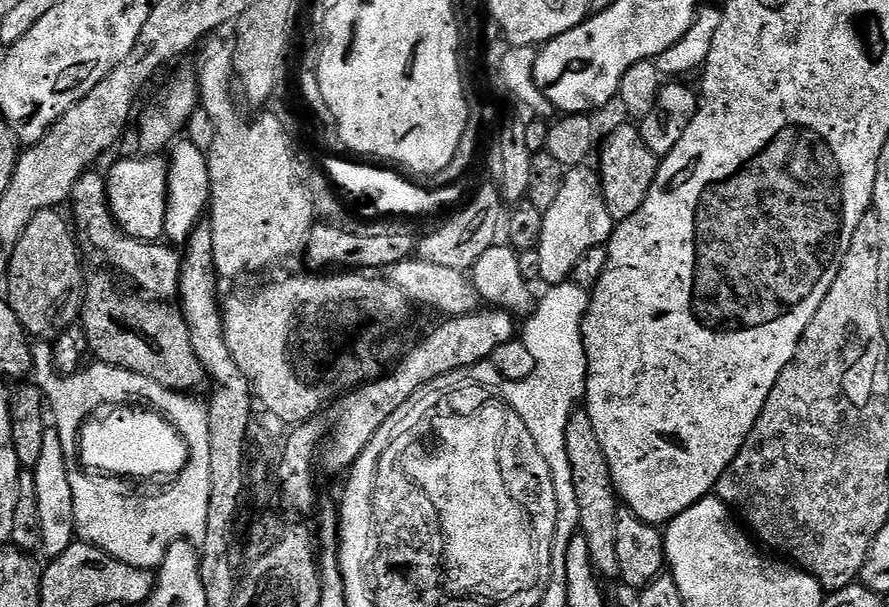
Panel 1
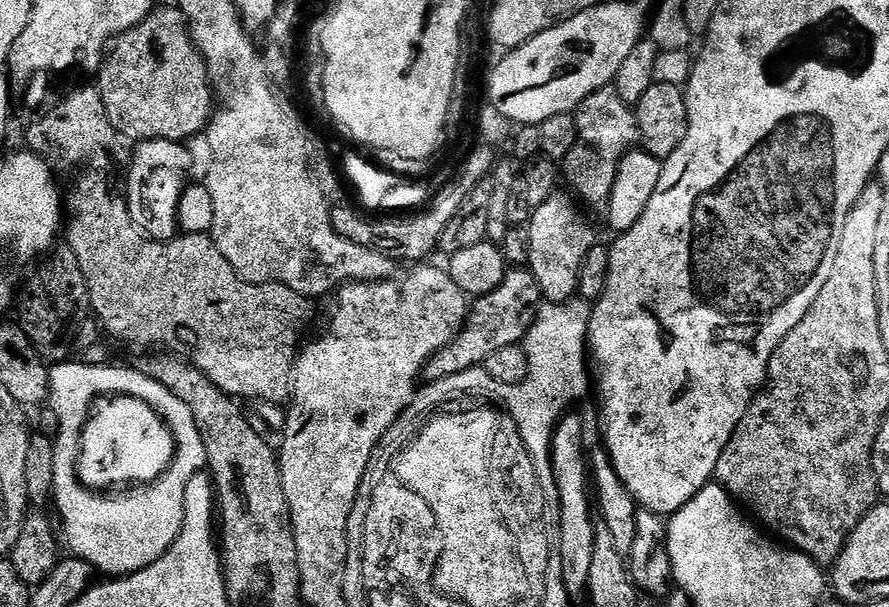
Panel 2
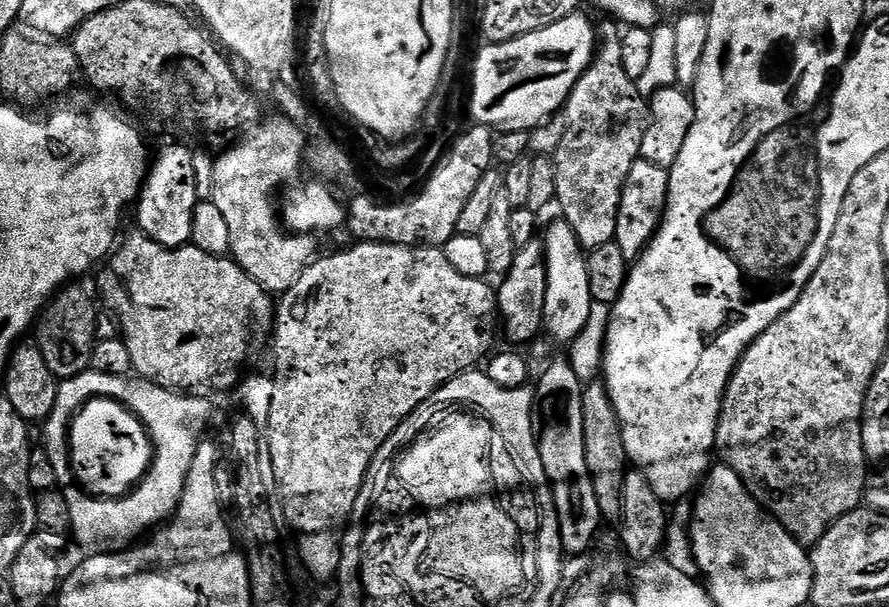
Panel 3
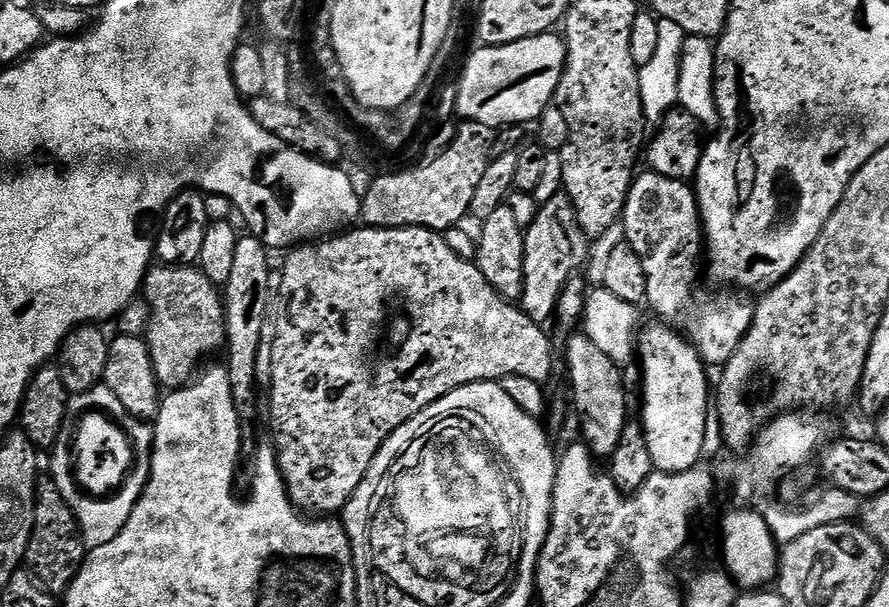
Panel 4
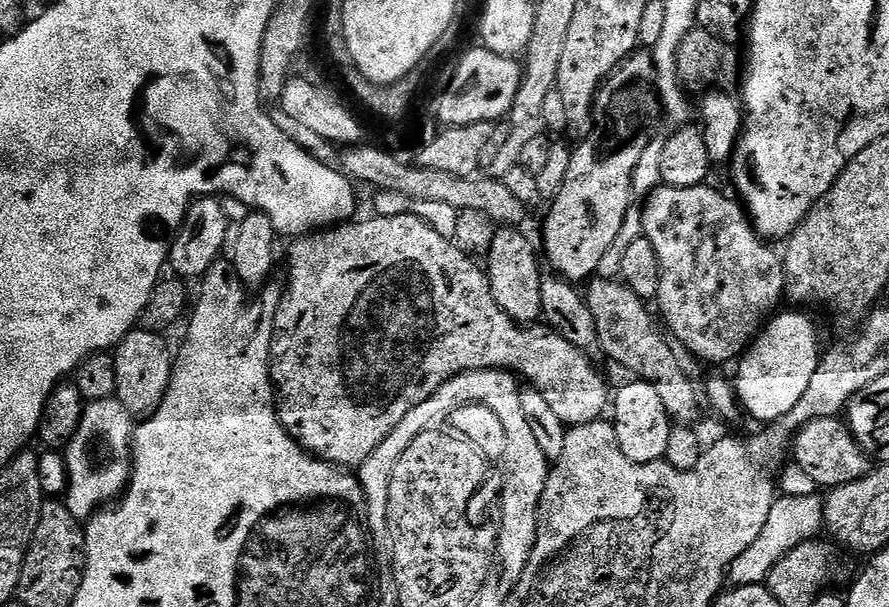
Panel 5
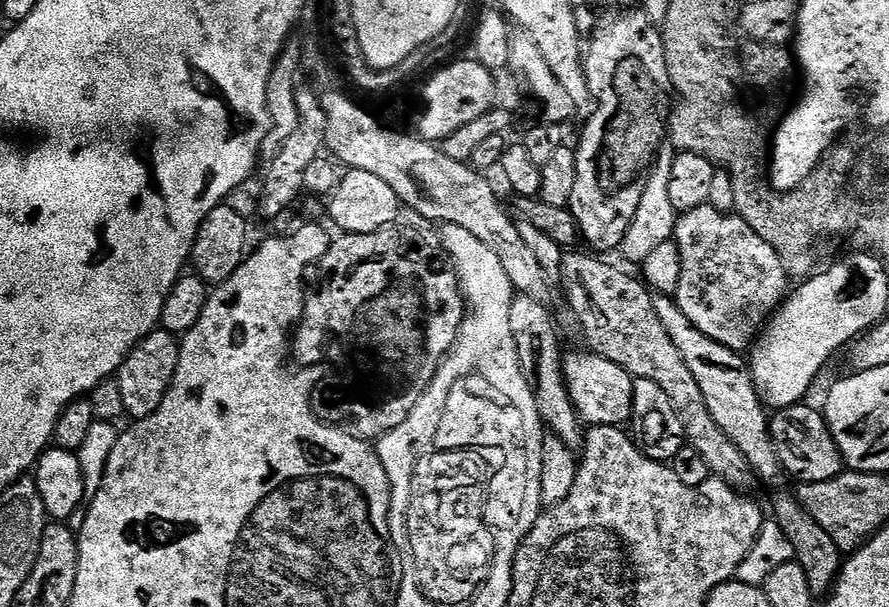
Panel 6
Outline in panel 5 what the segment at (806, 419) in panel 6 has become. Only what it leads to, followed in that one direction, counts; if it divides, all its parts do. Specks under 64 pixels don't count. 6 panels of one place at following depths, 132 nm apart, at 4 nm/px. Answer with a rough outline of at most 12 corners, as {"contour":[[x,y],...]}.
{"contour":[[835,416],[800,429],[790,452],[823,490],[858,482],[870,457]]}

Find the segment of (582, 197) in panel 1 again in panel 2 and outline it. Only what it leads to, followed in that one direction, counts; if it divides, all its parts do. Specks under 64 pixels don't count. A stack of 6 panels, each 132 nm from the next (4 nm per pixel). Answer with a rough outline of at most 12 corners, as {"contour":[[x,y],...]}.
{"contour":[[557,194],[526,225],[530,271],[554,304],[577,295],[594,243],[577,201]]}

